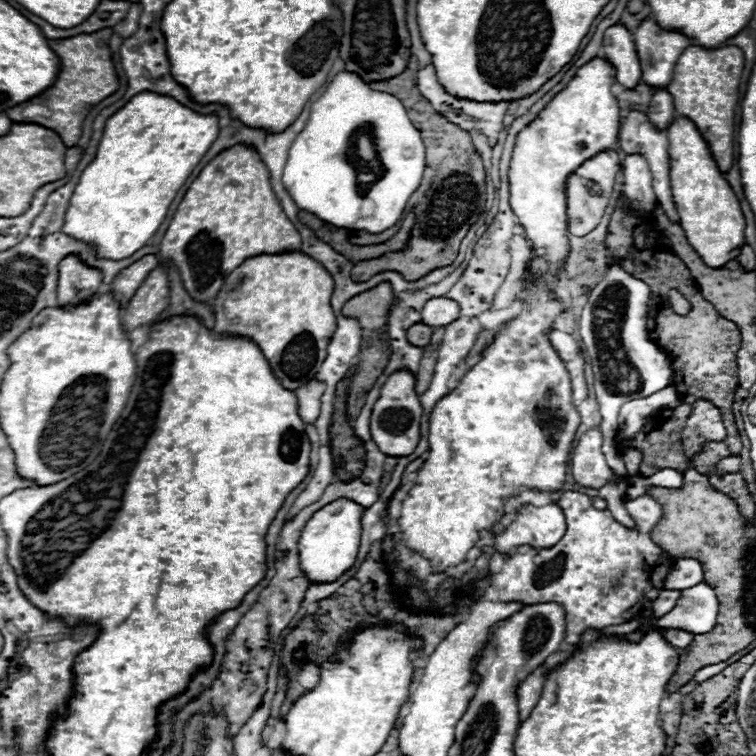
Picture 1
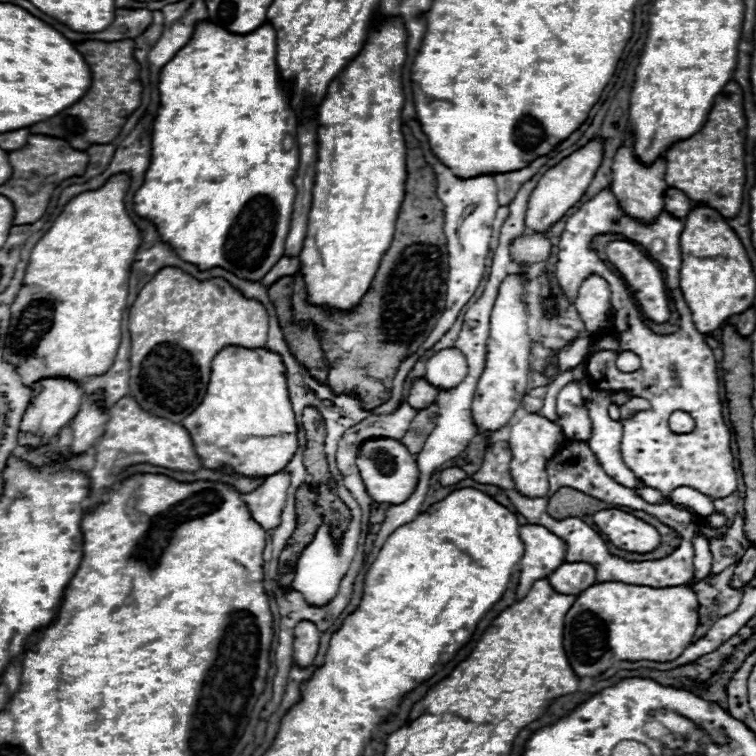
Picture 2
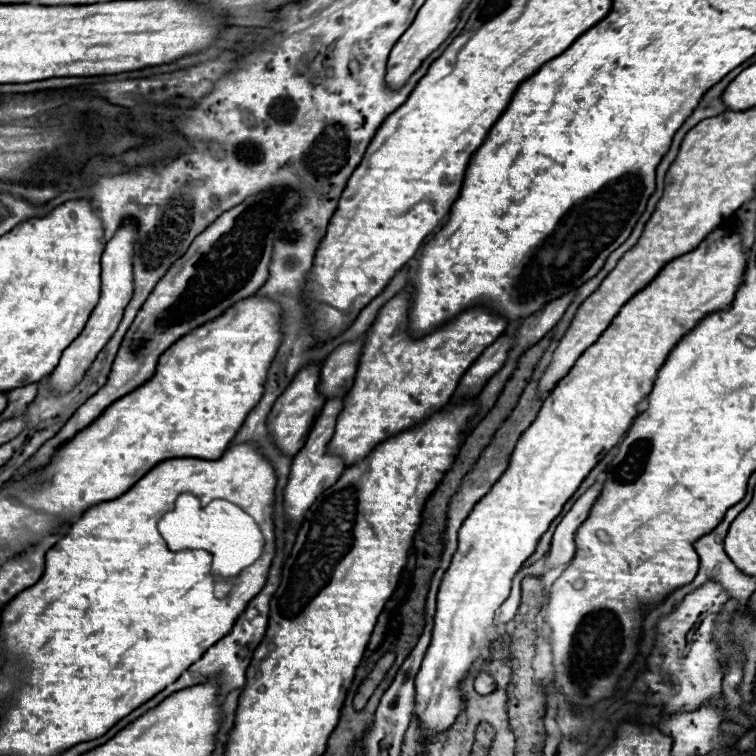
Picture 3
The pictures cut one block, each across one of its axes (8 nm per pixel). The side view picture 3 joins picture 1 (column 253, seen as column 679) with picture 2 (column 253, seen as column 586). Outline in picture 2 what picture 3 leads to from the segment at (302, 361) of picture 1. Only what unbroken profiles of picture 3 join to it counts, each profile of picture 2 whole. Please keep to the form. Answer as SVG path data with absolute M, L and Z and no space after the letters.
M228 346L212 360L210 384L206 388L206 396L202 404L182 420L186 430L194 440L194 448L206 468L222 468L228 474L244 474L244 476L270 476L286 468L292 460L298 440L298 424L290 404L290 396L286 392L286 372L284 364L274 356L274 352L266 348L242 348Z

